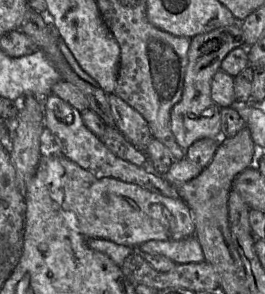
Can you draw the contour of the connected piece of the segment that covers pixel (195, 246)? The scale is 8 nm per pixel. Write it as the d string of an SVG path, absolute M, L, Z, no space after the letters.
M195 235L179 241L147 241L141 244L138 250L164 255L176 264L205 261L202 247Z

